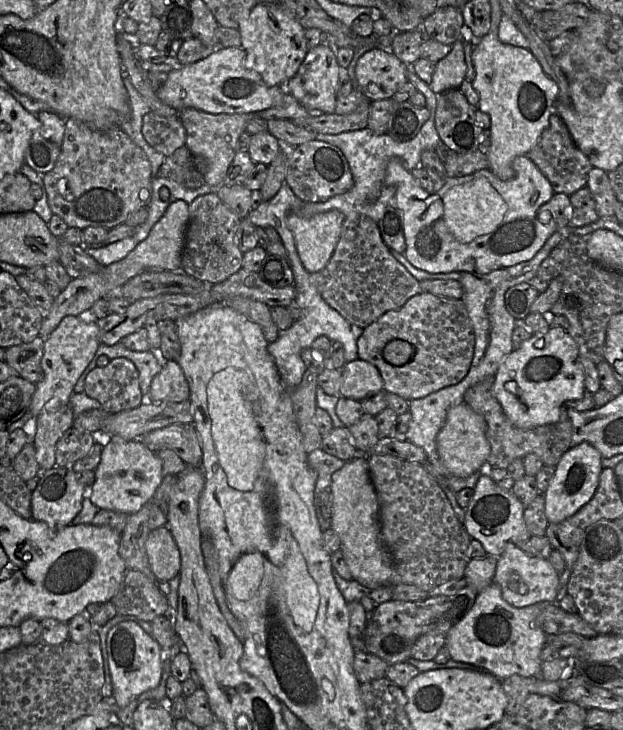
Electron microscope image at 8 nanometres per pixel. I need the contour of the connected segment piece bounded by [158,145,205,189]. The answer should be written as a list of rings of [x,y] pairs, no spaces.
[[[186,145],[165,157],[158,175],[188,189],[197,189],[205,184],[204,176],[195,167],[193,155]]]

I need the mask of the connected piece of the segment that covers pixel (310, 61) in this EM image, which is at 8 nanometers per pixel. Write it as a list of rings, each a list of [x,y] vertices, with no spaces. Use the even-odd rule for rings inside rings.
[[[320,43],[308,50],[296,74],[286,82],[285,90],[311,113],[333,113],[339,72],[336,49]]]

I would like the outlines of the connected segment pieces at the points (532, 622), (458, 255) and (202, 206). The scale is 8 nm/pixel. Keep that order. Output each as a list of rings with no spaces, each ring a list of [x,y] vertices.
[[[566,567],[560,573],[556,602],[540,602],[523,608],[506,602],[500,587],[492,582],[477,593],[469,612],[445,635],[445,645],[451,659],[483,668],[499,680],[505,680],[514,674],[541,677],[541,651],[546,645],[547,634],[537,625],[537,617],[546,605],[558,604],[567,594],[571,571],[572,568]]]
[[[526,155],[518,156],[513,160],[512,167],[515,171],[515,176],[510,180],[501,180],[495,174],[493,174],[489,169],[482,169],[476,171],[474,174],[474,180],[470,182],[462,182],[462,185],[451,188],[446,191],[445,186],[436,190],[433,193],[428,193],[420,187],[418,182],[414,179],[411,171],[407,170],[399,158],[392,158],[386,167],[384,183],[388,186],[394,186],[396,188],[395,193],[395,203],[397,209],[400,211],[402,216],[402,223],[404,229],[404,237],[406,243],[406,250],[404,256],[406,259],[416,268],[424,270],[428,273],[448,273],[464,271],[468,272],[476,277],[482,277],[489,274],[492,271],[498,270],[500,268],[507,268],[514,266],[521,262],[532,259],[535,254],[543,247],[547,239],[555,233],[559,227],[556,222],[552,219],[552,215],[549,211],[540,211],[541,205],[548,202],[552,196],[555,194],[551,183],[547,177],[540,171],[536,164],[530,160]]]
[[[208,193],[194,199],[188,207],[189,220],[181,255],[180,271],[207,284],[226,280],[242,269],[243,253],[237,246],[240,219],[216,195]]]

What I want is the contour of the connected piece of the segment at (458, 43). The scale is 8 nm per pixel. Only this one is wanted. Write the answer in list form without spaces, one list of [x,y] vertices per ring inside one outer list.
[[[458,38],[451,44],[451,51],[437,62],[432,81],[429,84],[435,94],[458,89],[465,79],[467,67],[463,43],[463,38]]]

